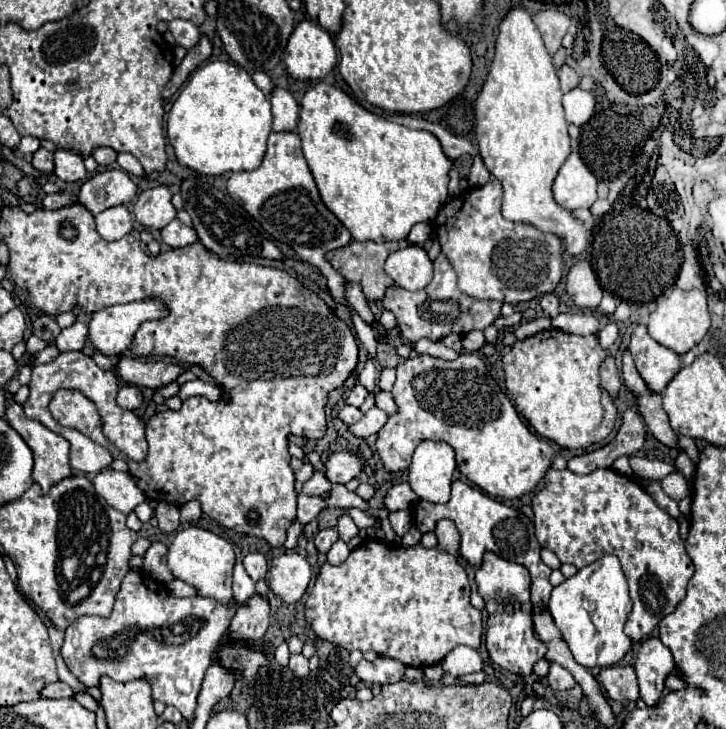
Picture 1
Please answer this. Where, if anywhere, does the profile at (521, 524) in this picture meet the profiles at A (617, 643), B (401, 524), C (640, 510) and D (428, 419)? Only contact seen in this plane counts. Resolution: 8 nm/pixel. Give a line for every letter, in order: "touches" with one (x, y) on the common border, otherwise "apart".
A: touches (548, 599)
B: touches (413, 515)
C: touches (535, 534)
D: touches (483, 491)

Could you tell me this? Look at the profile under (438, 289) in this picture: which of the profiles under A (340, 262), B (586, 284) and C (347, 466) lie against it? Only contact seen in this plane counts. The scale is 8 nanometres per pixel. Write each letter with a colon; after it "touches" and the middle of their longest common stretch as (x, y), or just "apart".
A: touches (385, 292)
B: apart
C: apart

